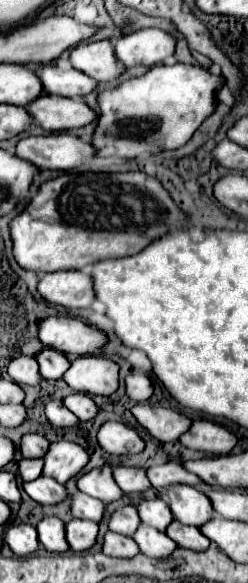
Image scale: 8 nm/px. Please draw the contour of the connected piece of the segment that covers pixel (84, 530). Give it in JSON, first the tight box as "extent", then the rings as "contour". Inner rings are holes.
{"extent":[66,518,98,552],"contour":[[[72,518],[66,524],[66,540],[74,552],[84,552],[94,546],[98,534],[98,524],[88,520],[76,520]]]}

